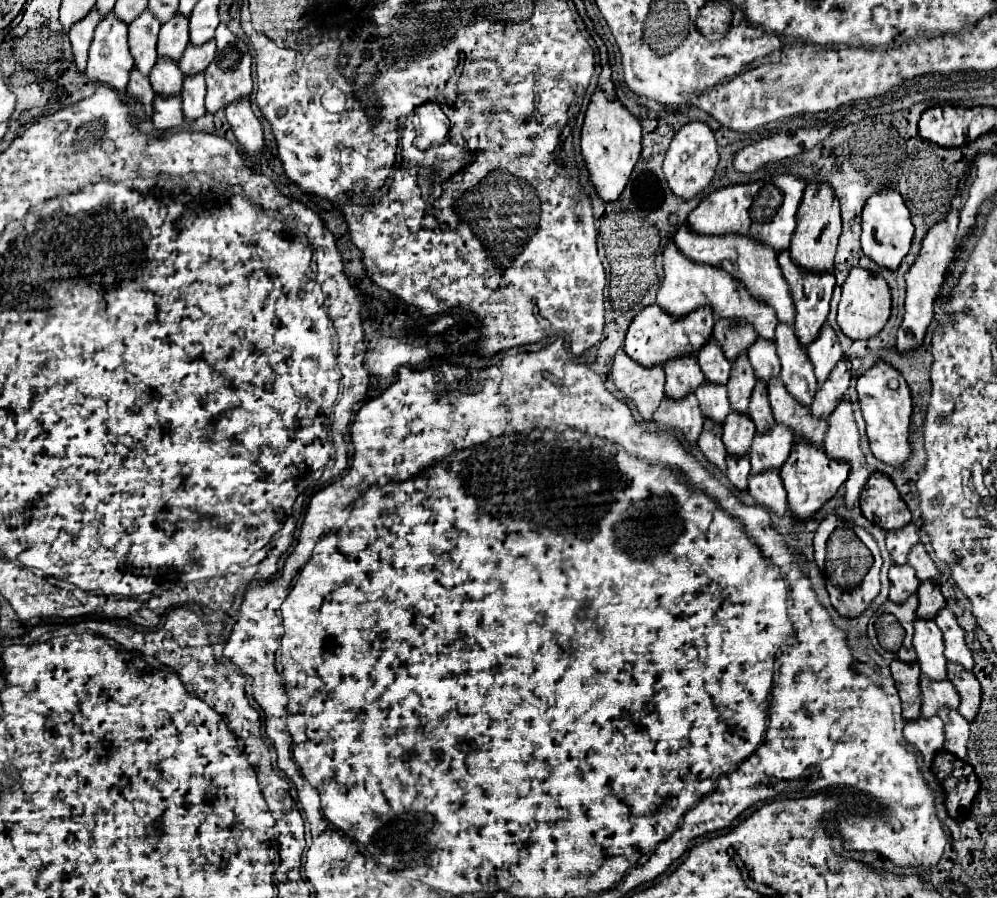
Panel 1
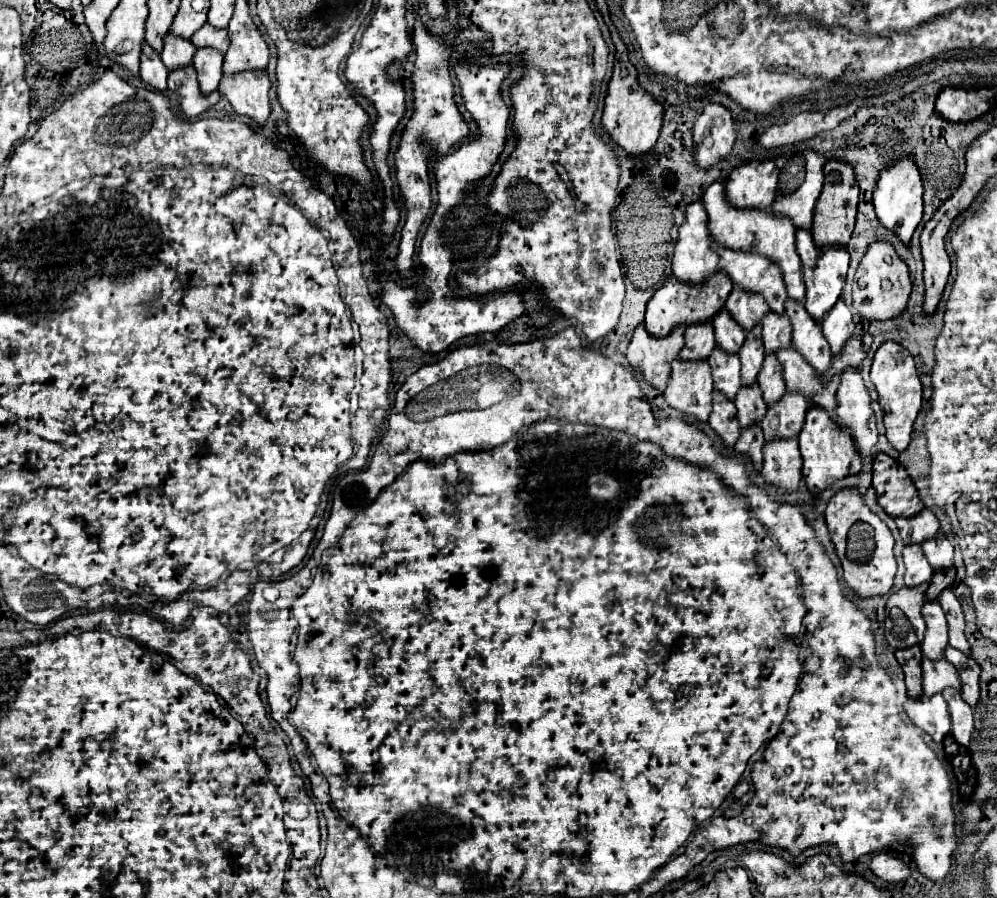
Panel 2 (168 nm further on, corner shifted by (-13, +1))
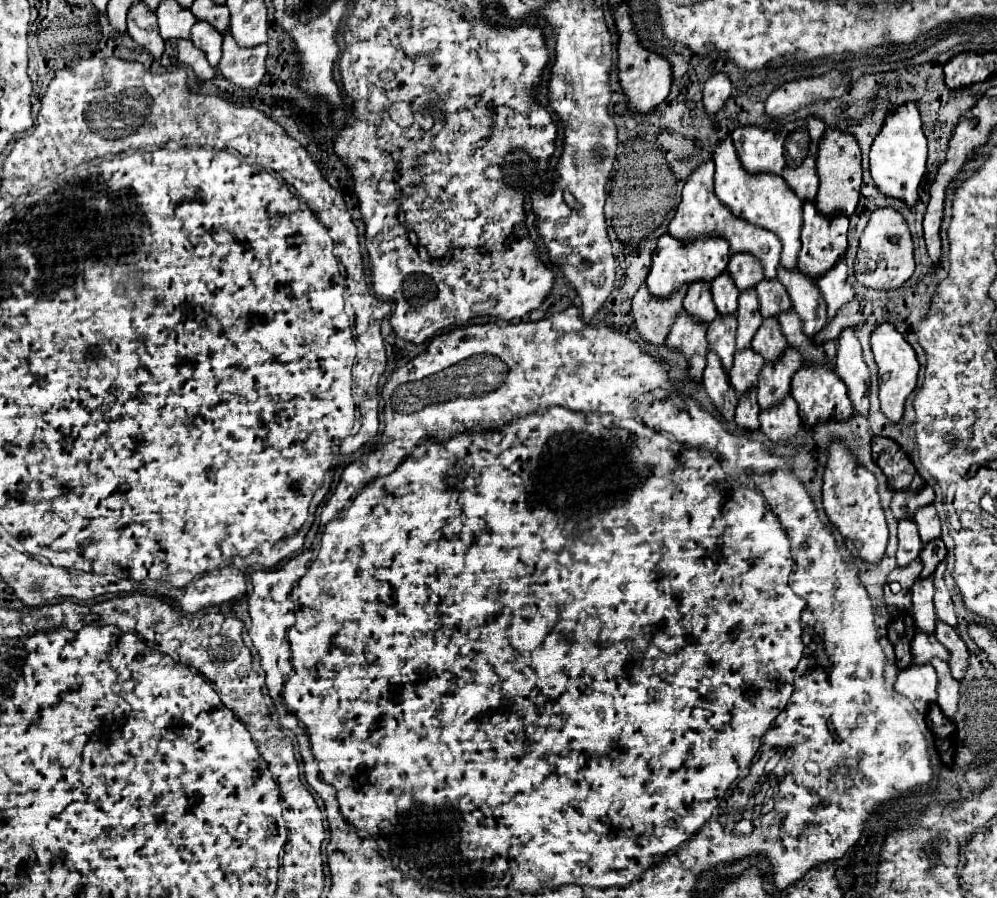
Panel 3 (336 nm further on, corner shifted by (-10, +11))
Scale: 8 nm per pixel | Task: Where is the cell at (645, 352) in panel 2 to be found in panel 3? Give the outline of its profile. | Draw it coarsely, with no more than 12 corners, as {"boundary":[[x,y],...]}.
{"boundary":[[687,289],[673,297],[633,297],[633,319],[649,343],[665,343]]}

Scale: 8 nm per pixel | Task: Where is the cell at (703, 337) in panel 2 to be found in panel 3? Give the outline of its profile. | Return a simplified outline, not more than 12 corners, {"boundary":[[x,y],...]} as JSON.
{"boundary":[[689,285],[683,307],[711,323],[719,315],[709,285]]}

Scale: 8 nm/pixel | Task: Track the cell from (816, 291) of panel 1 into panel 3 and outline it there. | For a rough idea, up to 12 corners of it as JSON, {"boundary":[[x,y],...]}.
{"boundary":[[803,203],[799,271],[819,277],[847,249],[845,213]]}

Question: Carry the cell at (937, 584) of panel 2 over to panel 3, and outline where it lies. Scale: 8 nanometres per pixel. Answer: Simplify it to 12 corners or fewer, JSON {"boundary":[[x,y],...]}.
{"boundary":[[941,539],[923,545],[921,575],[929,577],[945,559]]}

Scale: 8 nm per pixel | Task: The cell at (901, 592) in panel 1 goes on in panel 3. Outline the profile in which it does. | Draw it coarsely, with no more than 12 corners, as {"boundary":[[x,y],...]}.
{"boundary":[[911,517],[899,519],[897,563],[909,565],[921,553],[921,539]]}

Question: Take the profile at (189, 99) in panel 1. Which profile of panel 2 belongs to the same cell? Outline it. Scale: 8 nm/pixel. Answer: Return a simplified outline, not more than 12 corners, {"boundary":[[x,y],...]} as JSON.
{"boundary":[[198,49],[194,69],[200,91],[218,91],[222,79],[222,53]]}

